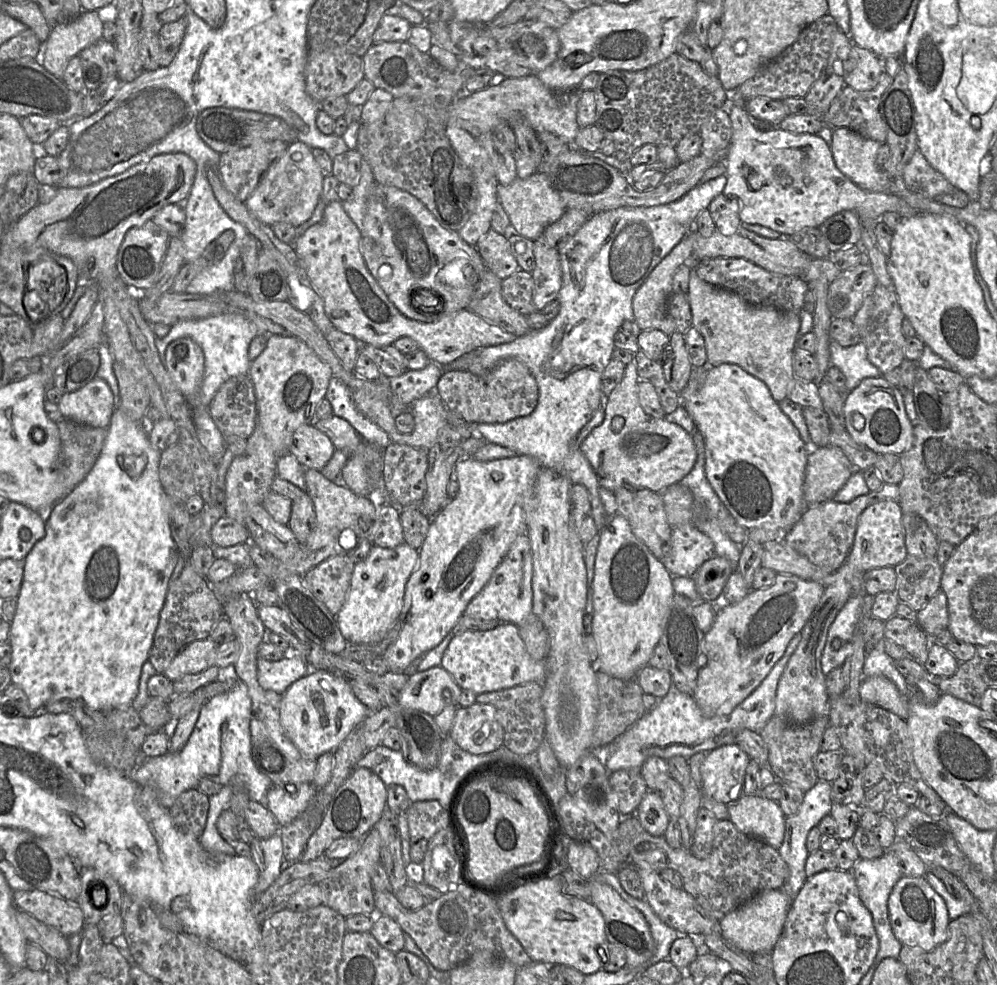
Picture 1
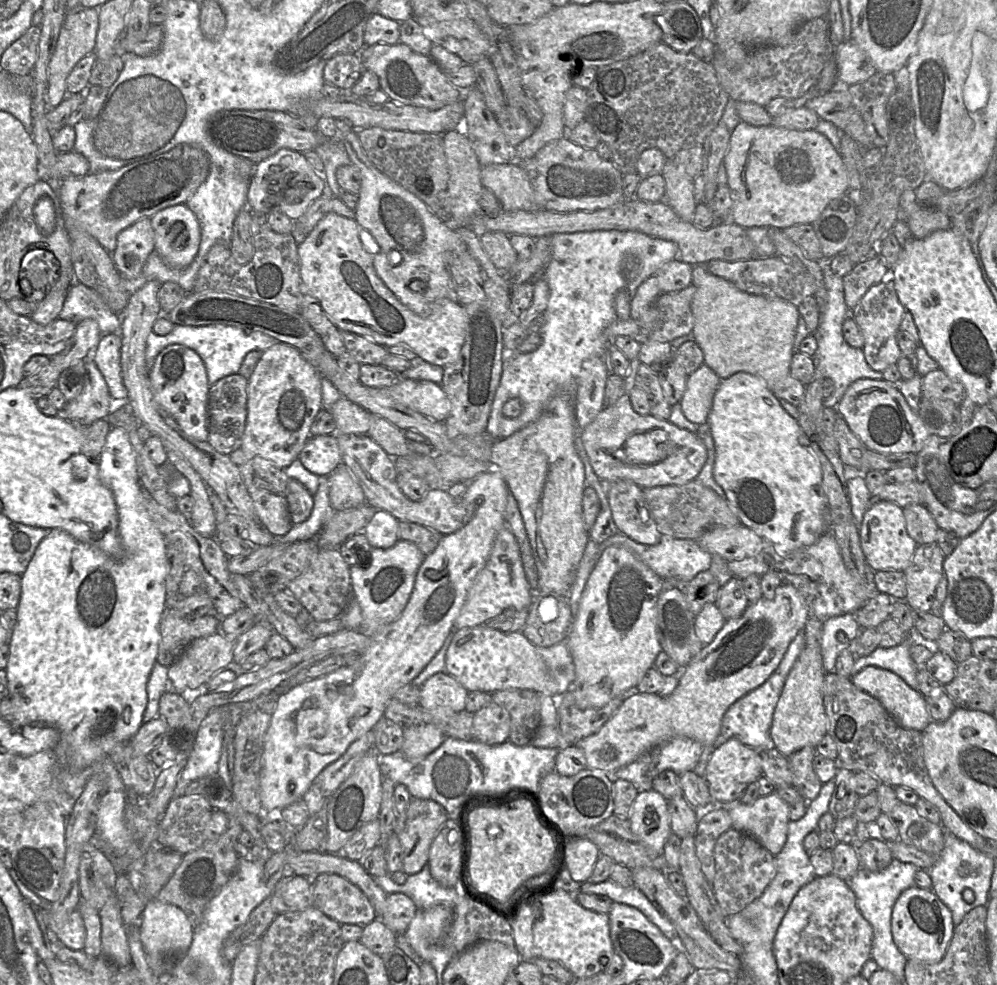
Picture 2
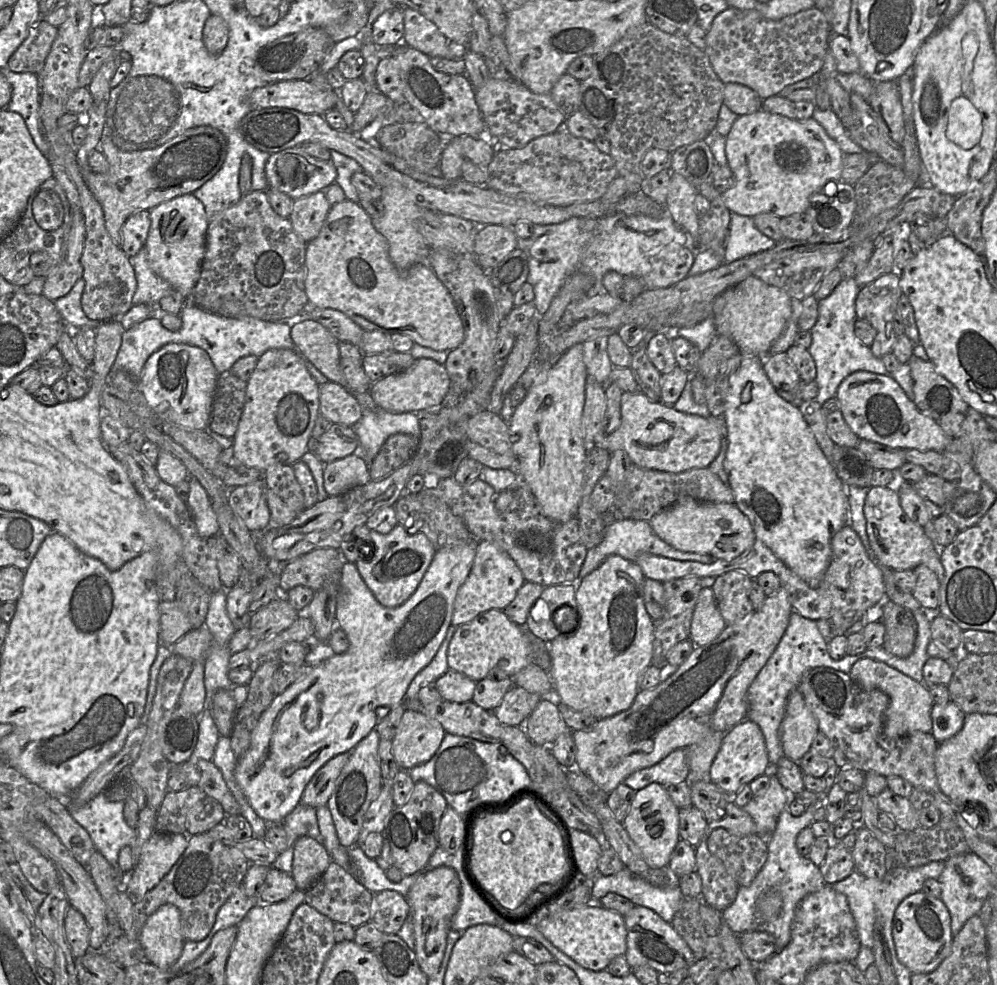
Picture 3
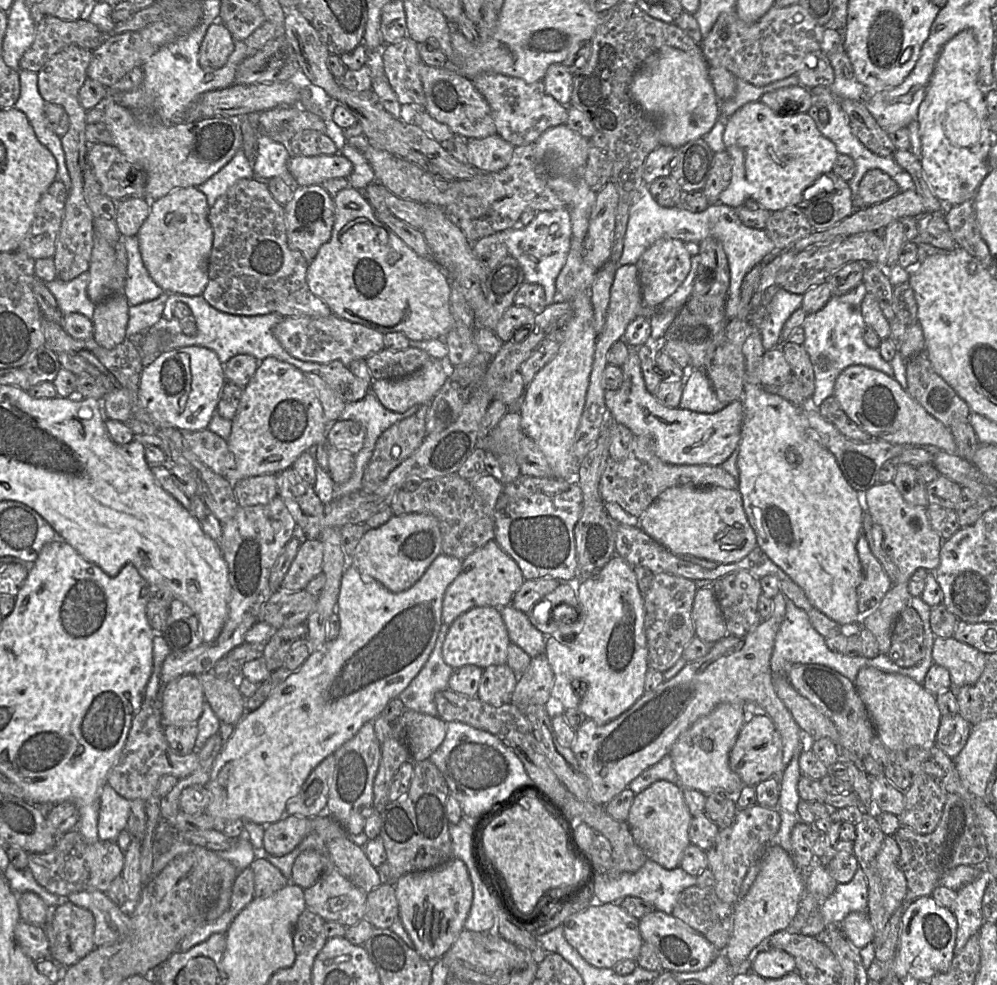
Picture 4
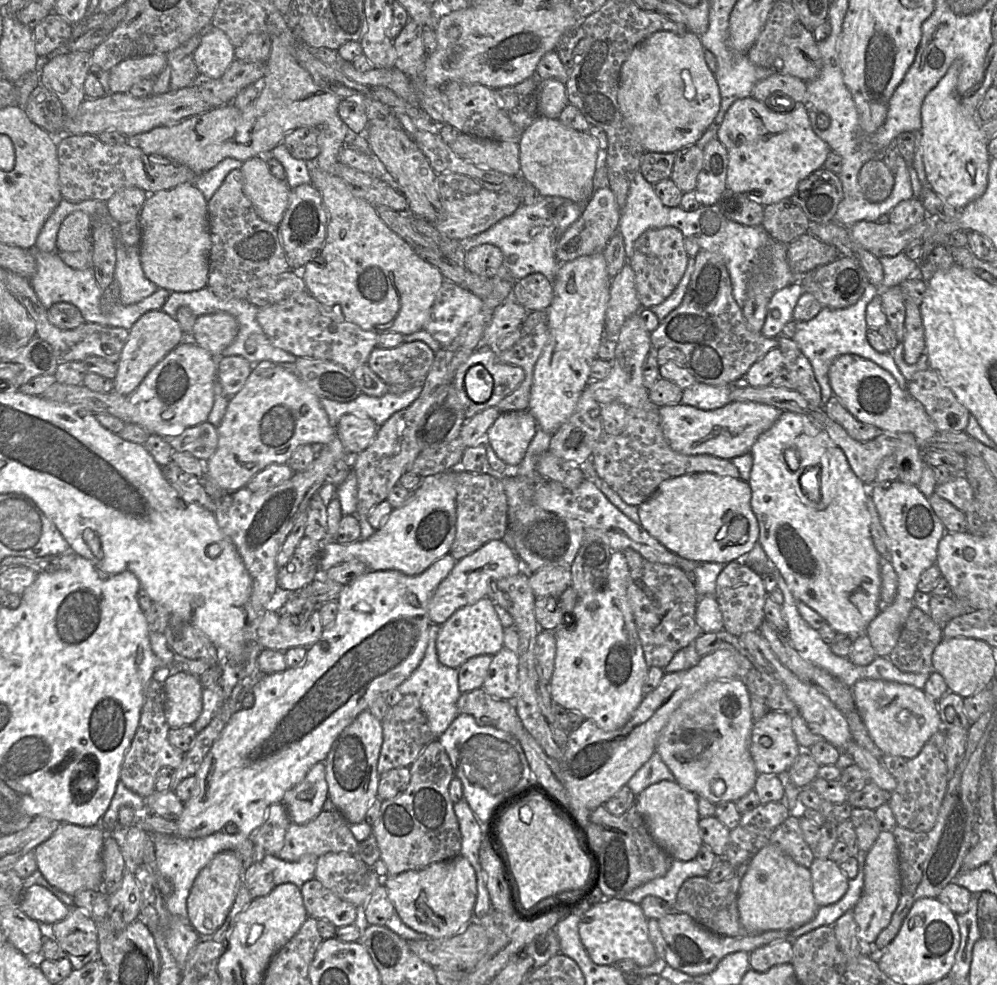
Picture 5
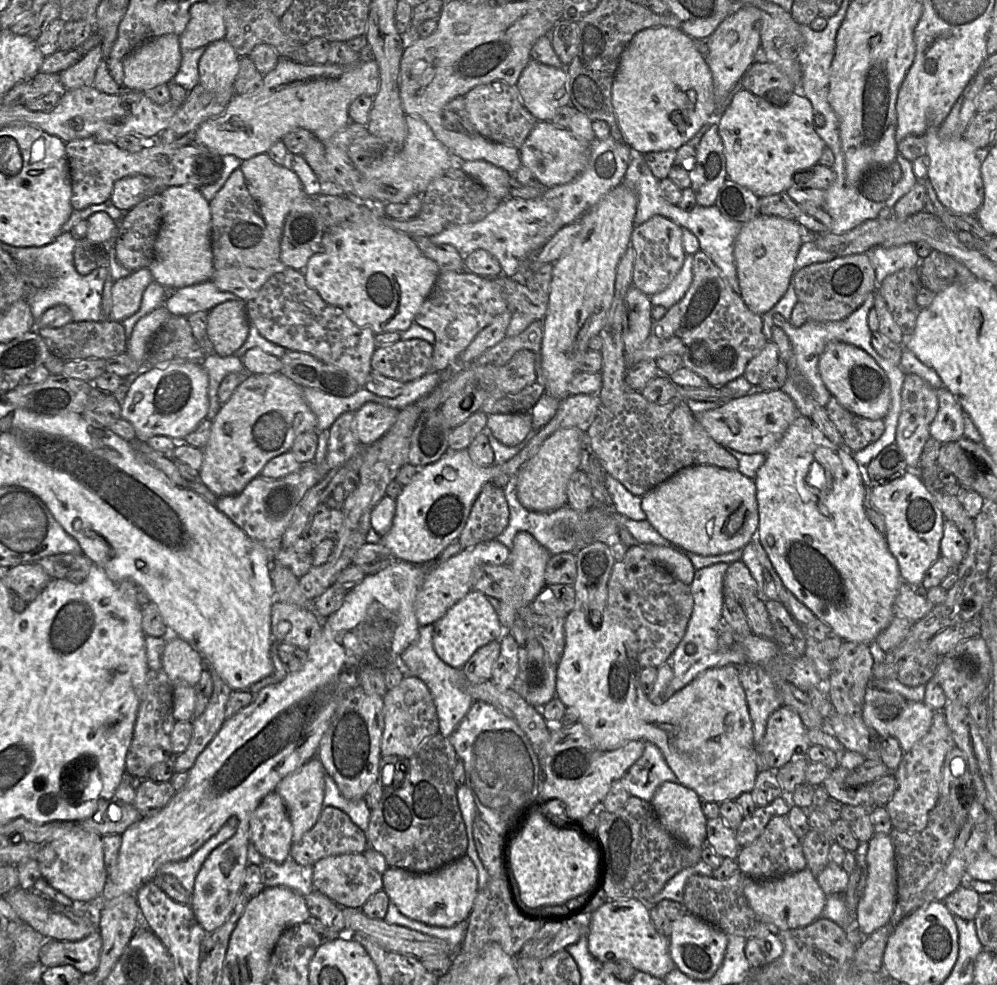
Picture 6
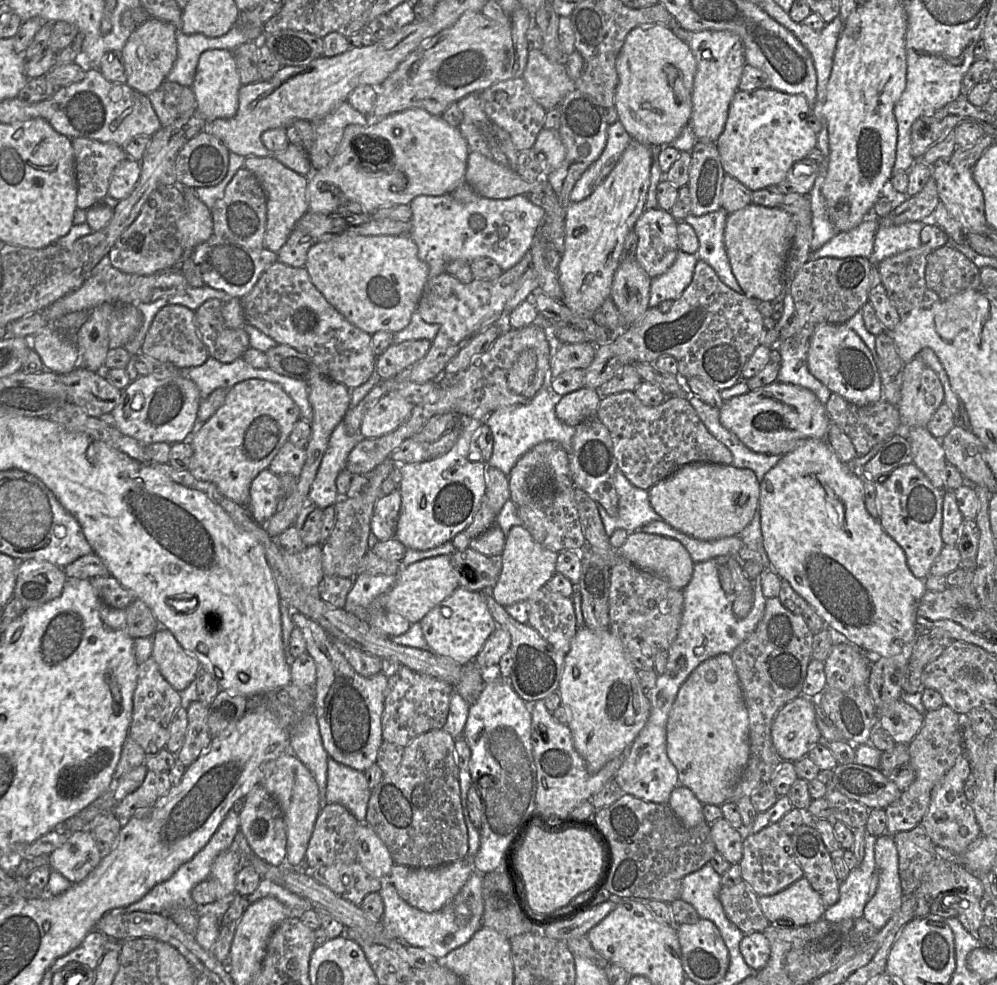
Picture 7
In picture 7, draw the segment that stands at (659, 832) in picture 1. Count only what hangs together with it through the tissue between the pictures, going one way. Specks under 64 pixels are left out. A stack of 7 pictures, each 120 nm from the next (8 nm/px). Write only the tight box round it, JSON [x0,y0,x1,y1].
[668,785,705,828]

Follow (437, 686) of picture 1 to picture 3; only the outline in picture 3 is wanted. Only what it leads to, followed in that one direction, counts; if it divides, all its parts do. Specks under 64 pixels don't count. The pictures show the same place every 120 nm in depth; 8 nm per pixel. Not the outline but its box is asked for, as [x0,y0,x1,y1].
[434,669,476,703]

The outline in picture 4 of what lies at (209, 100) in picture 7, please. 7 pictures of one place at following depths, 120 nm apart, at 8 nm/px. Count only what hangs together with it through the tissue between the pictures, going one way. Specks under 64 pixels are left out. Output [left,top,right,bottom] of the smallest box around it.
[198,21,235,68]

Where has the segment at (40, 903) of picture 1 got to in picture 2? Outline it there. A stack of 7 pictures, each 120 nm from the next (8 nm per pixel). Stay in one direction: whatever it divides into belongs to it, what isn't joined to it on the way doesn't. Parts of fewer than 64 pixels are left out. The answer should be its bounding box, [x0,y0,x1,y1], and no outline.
[42,907,86,951]

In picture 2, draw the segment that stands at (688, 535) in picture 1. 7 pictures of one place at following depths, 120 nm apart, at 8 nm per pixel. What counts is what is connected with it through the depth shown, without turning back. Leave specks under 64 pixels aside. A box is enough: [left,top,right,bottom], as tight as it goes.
[599,532,712,585]

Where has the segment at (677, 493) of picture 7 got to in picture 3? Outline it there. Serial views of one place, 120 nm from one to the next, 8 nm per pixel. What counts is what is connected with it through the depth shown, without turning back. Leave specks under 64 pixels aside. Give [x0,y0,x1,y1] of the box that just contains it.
[649,496,756,561]

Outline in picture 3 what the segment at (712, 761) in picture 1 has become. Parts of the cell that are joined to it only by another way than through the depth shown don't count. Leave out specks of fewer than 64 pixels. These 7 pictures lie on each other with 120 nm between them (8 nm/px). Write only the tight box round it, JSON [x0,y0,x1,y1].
[709,719,770,798]

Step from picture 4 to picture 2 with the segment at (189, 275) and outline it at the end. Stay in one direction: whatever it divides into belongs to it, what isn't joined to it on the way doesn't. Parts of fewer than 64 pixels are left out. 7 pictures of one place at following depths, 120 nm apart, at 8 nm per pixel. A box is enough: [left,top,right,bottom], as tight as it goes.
[150,203,200,267]

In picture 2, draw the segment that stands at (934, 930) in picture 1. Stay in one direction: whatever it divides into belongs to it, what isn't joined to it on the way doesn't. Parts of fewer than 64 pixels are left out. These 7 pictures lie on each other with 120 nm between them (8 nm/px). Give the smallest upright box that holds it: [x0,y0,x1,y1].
[893,886,954,963]

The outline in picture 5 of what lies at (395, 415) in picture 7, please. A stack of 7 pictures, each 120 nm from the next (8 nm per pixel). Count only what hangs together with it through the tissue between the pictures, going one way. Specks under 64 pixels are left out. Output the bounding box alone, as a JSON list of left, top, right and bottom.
[335,415,378,457]

